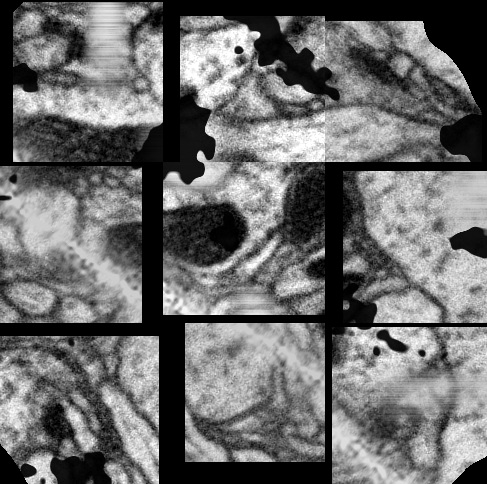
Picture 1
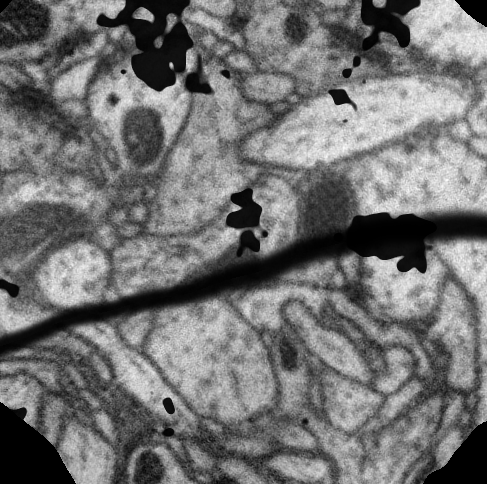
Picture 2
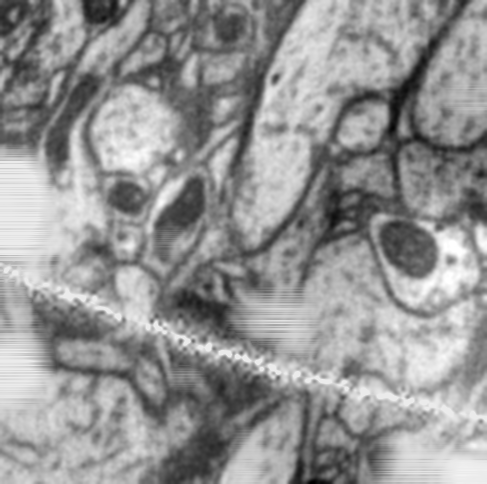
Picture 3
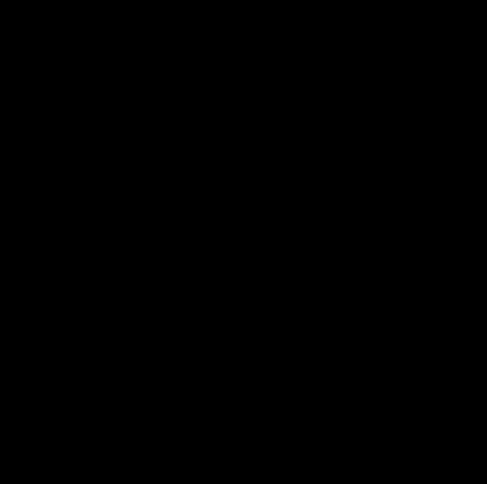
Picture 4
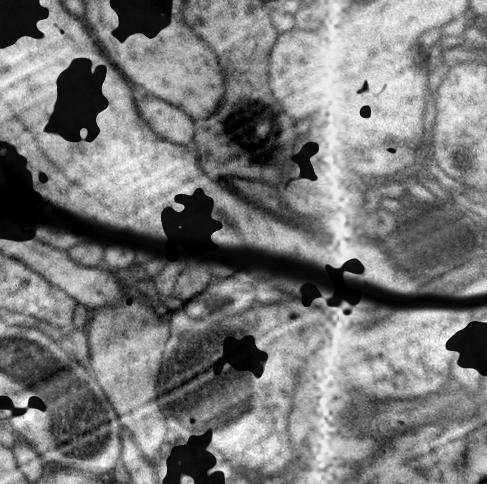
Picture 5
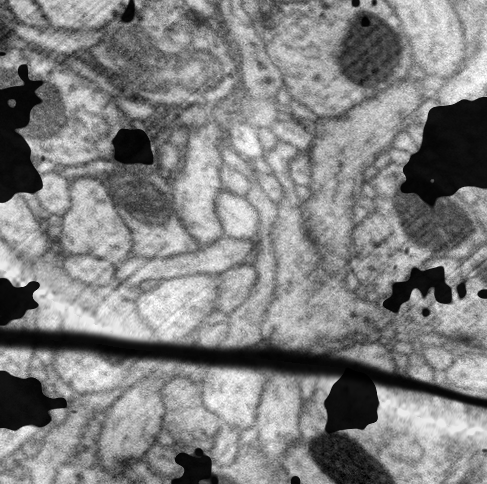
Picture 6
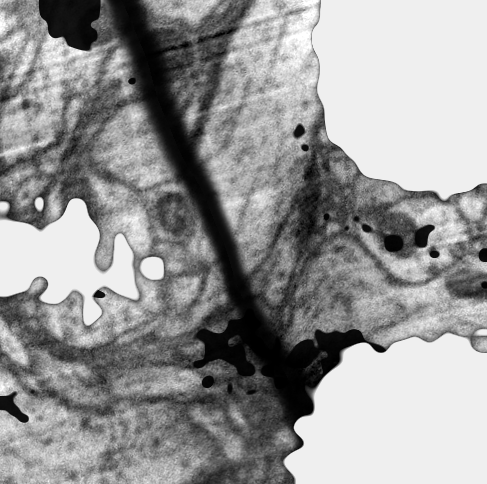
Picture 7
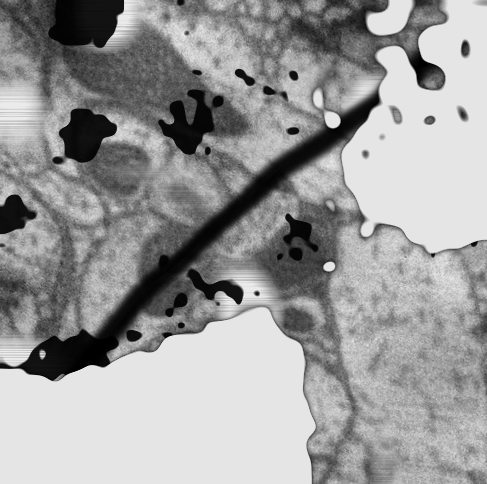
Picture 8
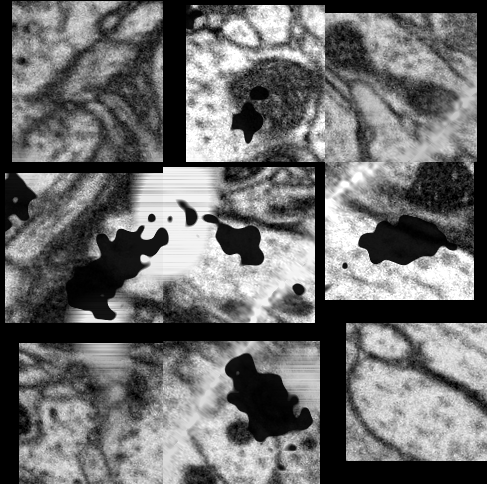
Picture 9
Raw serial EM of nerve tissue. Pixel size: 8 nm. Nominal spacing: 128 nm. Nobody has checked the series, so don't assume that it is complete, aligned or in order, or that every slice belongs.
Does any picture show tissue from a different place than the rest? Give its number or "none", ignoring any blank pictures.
6

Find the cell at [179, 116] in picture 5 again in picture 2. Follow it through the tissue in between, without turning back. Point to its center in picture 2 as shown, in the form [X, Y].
[76, 273]

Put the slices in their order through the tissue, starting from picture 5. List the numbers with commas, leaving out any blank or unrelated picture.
5, 9, 7, 3, 2, 1, 8

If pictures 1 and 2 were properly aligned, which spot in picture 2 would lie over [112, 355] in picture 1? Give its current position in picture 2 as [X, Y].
[127, 340]

